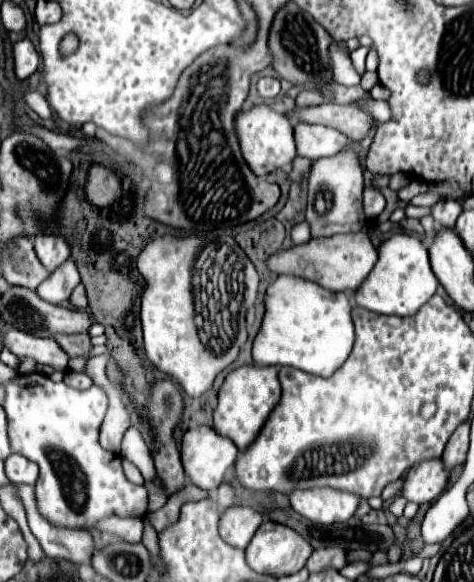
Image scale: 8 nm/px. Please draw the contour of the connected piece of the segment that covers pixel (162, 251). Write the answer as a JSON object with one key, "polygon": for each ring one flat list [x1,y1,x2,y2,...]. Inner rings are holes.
{"polygon":[[164,235,164,237,152,239,140,251,136,259,136,267,146,281,142,297,140,297,142,301,140,319,144,329,146,355,158,369,162,369,172,381,176,381,190,397,200,397,202,393,206,393,212,387,216,375,236,359,238,349,246,341,244,315,246,315,246,309,254,305,256,293,258,293,258,273,252,261,242,253,242,249,236,249,236,241,232,235,218,235,214,241,210,241,210,255,204,257,200,265,202,249,204,249,204,241,200,241,200,237,196,235,192,237],[236,253,240,255,244,263,244,291,230,291,230,279,236,277]]}

